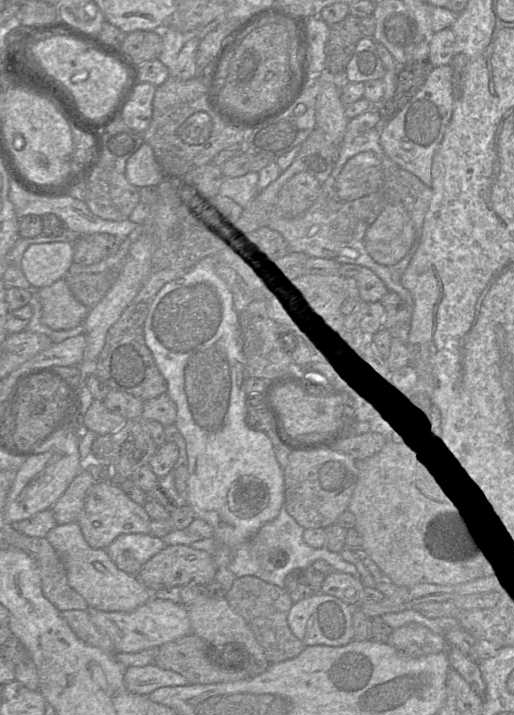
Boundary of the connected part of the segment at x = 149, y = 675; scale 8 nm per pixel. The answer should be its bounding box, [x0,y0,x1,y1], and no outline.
[124,664,189,696]

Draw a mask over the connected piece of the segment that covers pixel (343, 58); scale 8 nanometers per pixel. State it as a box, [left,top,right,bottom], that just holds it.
[325,14,363,73]

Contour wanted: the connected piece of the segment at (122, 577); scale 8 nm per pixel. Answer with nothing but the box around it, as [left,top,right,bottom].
[45,523,154,612]

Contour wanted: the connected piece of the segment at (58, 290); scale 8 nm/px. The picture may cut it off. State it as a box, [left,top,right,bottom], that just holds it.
[36,279,90,330]

